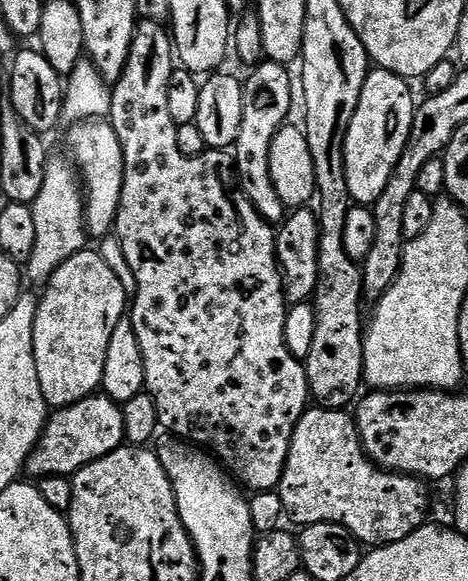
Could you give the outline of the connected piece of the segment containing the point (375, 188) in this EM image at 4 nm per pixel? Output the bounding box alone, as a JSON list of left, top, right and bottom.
[344,67,417,206]

